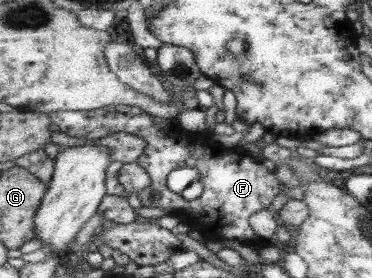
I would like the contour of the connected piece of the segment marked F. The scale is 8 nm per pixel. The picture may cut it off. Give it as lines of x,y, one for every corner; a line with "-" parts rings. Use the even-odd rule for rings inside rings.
112,105
87,112
56,111
50,113
53,123
68,135
83,138
86,133
92,133
94,129
103,127
109,128
112,133
126,132
148,140
148,147
137,162
147,169
152,178
152,185
137,195
141,205
176,209
176,215
180,217
180,221
198,229
204,242
230,239
254,249
257,249
259,245
275,245
282,252
293,251
288,246
290,235
292,235
288,225
282,222
274,239
258,237
250,225
250,217
258,211
269,209
270,203
281,194
280,188
282,189
283,185
276,178
273,170
266,169
260,161
250,155
242,157
238,153
228,153
226,147
212,140
211,133
208,131
197,134
178,126
174,129
165,129
154,118
140,106
126,105
-
180,167
200,169
200,177
206,187
200,197
189,200
179,193
174,193
168,187
168,176
-
154,195
160,195
160,199
152,199
-
189,211
193,212
193,218
181,218
181,214
189,215

